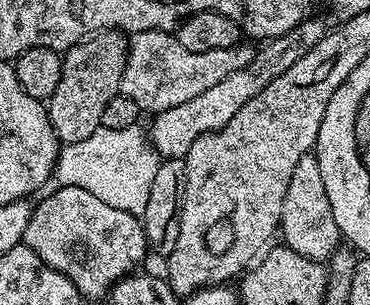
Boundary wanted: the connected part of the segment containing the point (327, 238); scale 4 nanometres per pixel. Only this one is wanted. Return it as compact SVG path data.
M317 154L302 155L296 161L292 181L288 181L288 193L284 193L284 209L280 224L280 239L300 257L329 260L340 246L336 217L332 217L332 205L328 205L328 193L324 193L324 177L320 174Z

